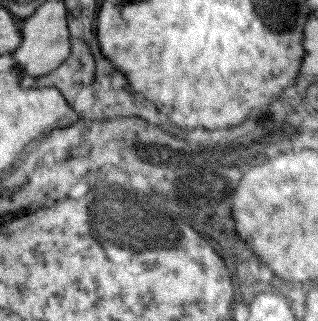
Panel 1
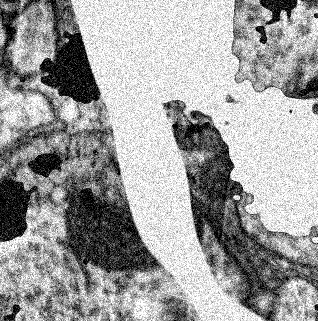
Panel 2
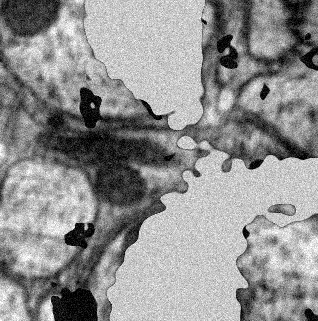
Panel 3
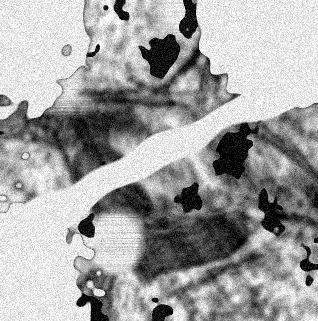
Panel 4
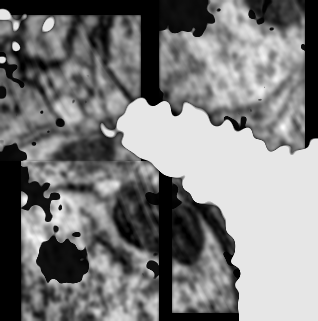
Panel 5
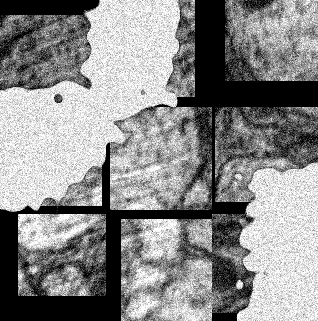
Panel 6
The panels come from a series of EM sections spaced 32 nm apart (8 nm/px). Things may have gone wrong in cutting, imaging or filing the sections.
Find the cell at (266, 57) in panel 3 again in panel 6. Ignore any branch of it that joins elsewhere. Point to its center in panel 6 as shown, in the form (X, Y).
(159, 228)

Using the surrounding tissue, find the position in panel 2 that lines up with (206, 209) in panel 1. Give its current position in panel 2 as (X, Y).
(221, 200)

